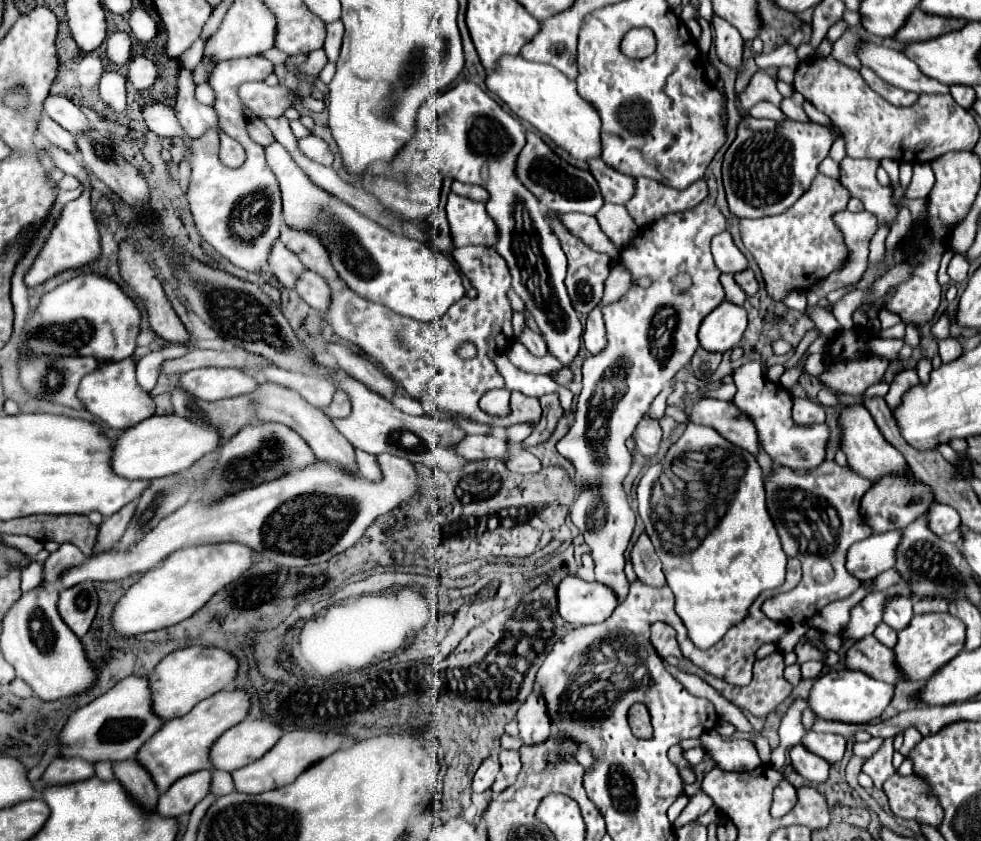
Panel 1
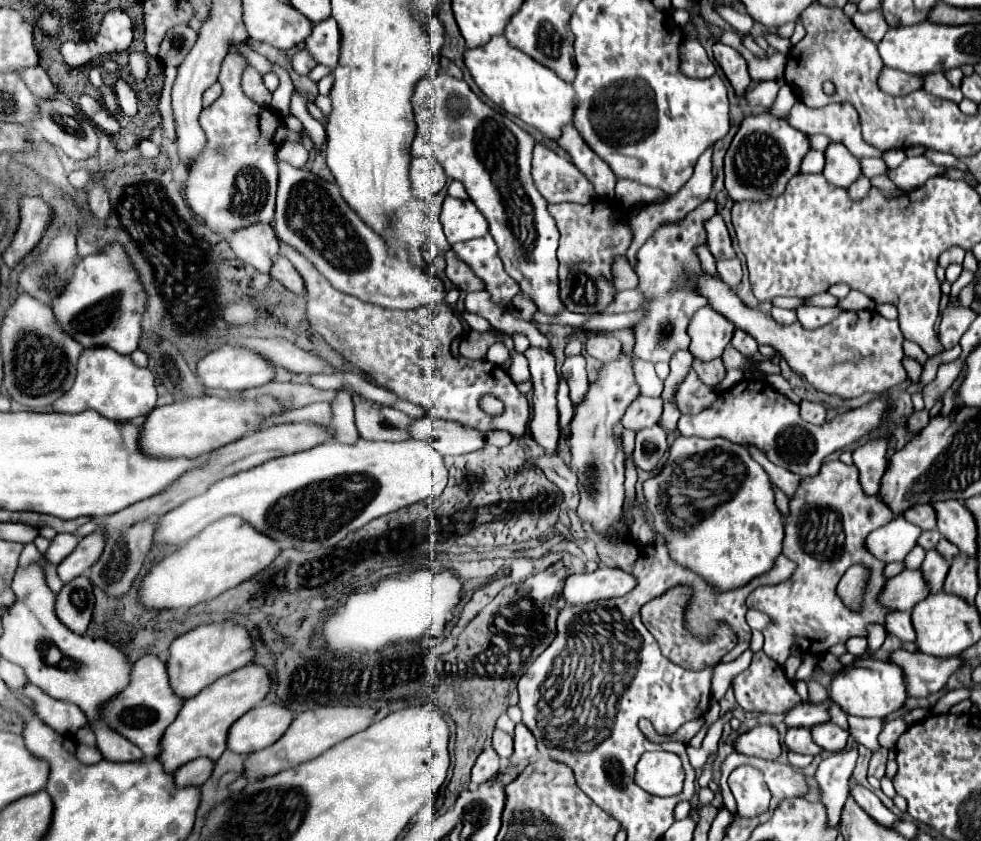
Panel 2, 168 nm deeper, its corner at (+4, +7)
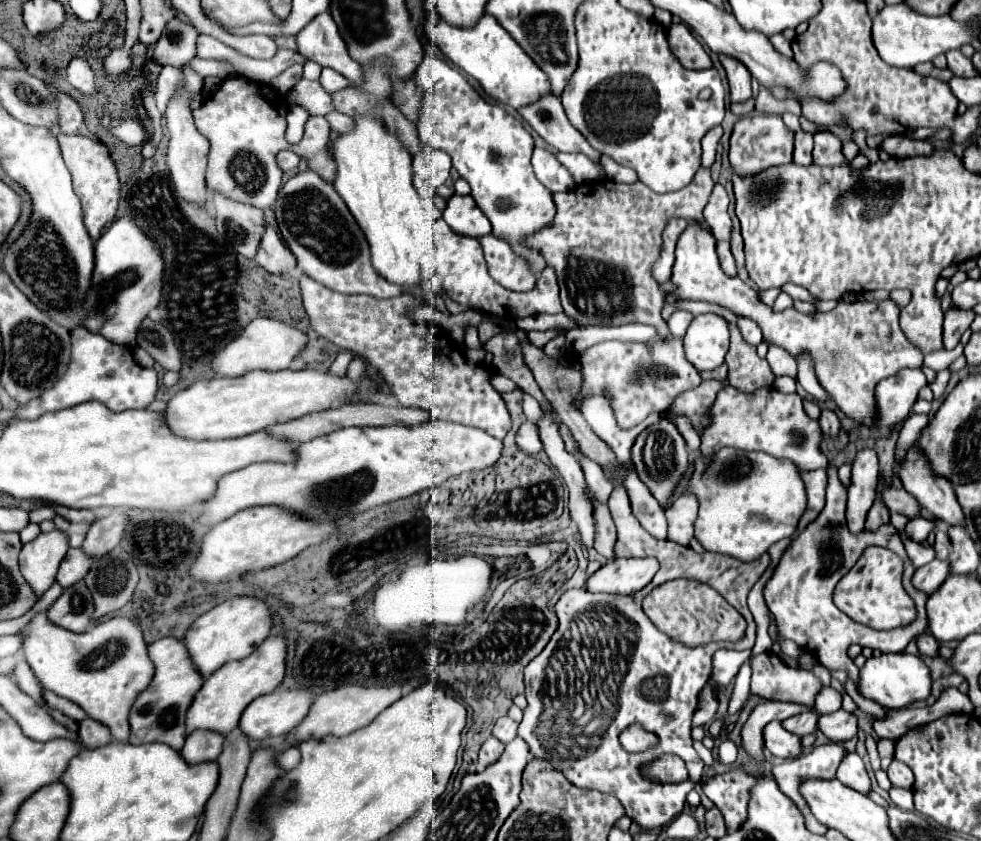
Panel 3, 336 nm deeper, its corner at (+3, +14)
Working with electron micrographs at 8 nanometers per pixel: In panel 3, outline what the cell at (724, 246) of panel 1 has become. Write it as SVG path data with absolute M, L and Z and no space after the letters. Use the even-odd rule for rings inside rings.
M716 184L710 196L710 202L706 204L706 224L714 236L714 240L726 240L730 242L730 234L732 234L732 222L728 216L728 194L724 190L724 186Z

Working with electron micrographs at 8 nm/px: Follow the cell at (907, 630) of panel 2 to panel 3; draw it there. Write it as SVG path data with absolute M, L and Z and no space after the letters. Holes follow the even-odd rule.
M922 632L922 634L918 634L914 640L916 640L918 650L920 650L922 654L928 654L928 656L938 656L938 642L936 642L932 636L928 636L926 632Z

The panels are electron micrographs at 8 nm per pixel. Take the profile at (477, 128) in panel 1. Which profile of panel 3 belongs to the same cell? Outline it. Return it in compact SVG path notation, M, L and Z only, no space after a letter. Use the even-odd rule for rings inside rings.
M436 56L424 58L424 62L414 72L414 80L424 90L420 120L416 124L422 142L428 144L428 146L444 150L452 158L452 166L470 184L476 204L484 210L484 214L492 222L492 234L496 238L502 238L512 248L512 252L516 256L526 260L530 264L530 270L534 270L534 274L540 274L546 268L546 260L542 258L540 250L526 246L524 240L554 222L556 206L554 206L554 200L552 200L552 192L542 182L538 182L538 178L534 176L534 170L532 170L532 164L530 164L534 140L532 140L530 132L522 126L520 120L510 116L508 112L504 112L500 106L488 104L466 82L464 76L460 76L454 68L450 68L446 62L442 62Z

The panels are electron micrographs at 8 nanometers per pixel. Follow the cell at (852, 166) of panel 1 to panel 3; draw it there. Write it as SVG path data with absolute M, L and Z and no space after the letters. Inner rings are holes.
M828 132L814 134L814 162L818 166L840 166L846 164L846 156L842 152L842 142Z

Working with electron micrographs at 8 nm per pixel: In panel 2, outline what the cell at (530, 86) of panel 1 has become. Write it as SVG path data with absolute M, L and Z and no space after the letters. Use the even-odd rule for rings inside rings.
M503 35L493 37L487 45L481 45L477 49L465 49L463 61L483 95L487 95L495 105L519 117L523 123L535 127L549 139L557 139L563 125L573 123L573 85L559 79L549 67L539 65L529 55L511 47Z

